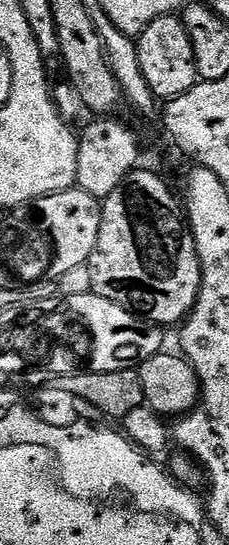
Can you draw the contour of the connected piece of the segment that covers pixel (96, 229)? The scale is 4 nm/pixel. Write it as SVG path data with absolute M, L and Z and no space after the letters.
M78 187L60 193L50 193L30 202L29 221L39 221L43 229L55 233L55 245L59 245L59 257L55 257L55 279L63 279L66 273L88 264L97 247L97 235L101 235L100 198L89 195Z

